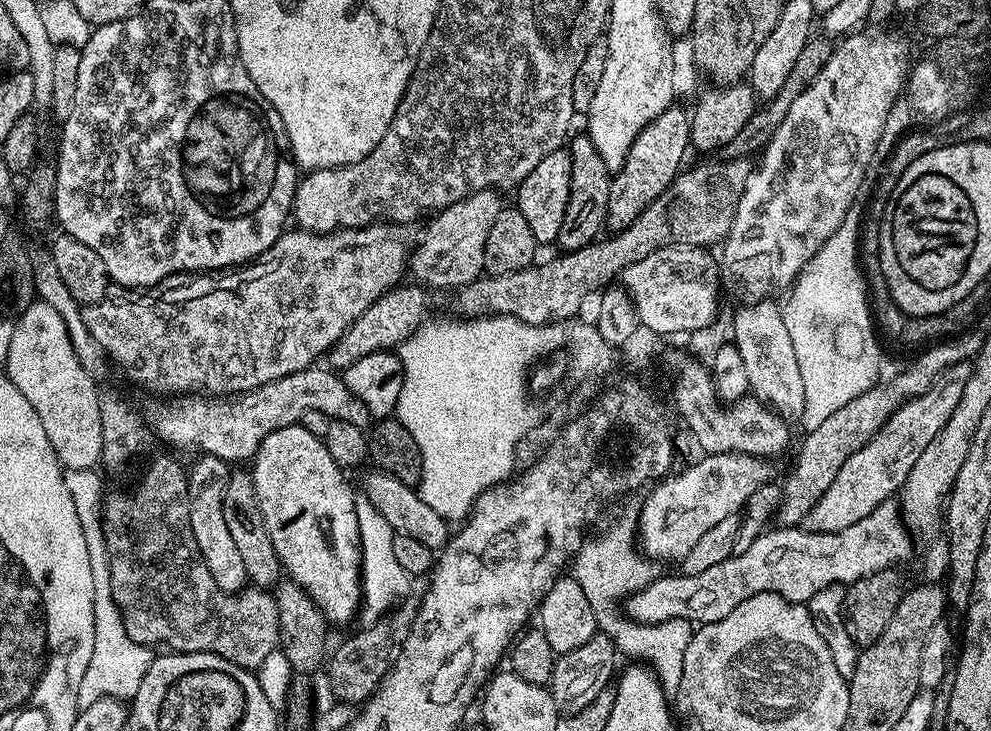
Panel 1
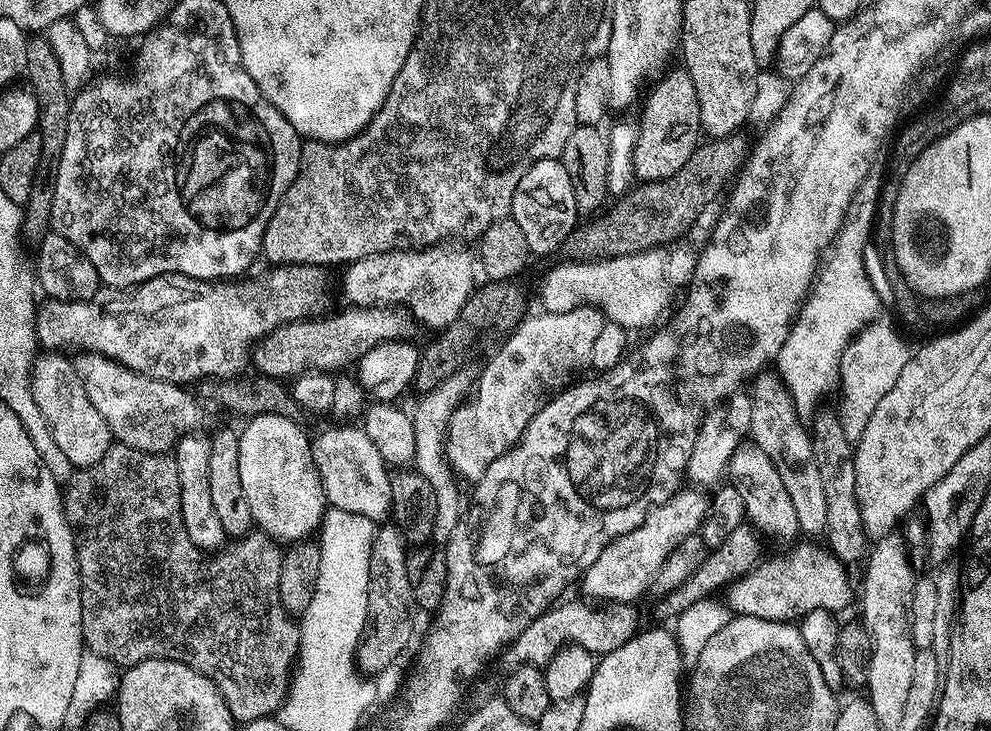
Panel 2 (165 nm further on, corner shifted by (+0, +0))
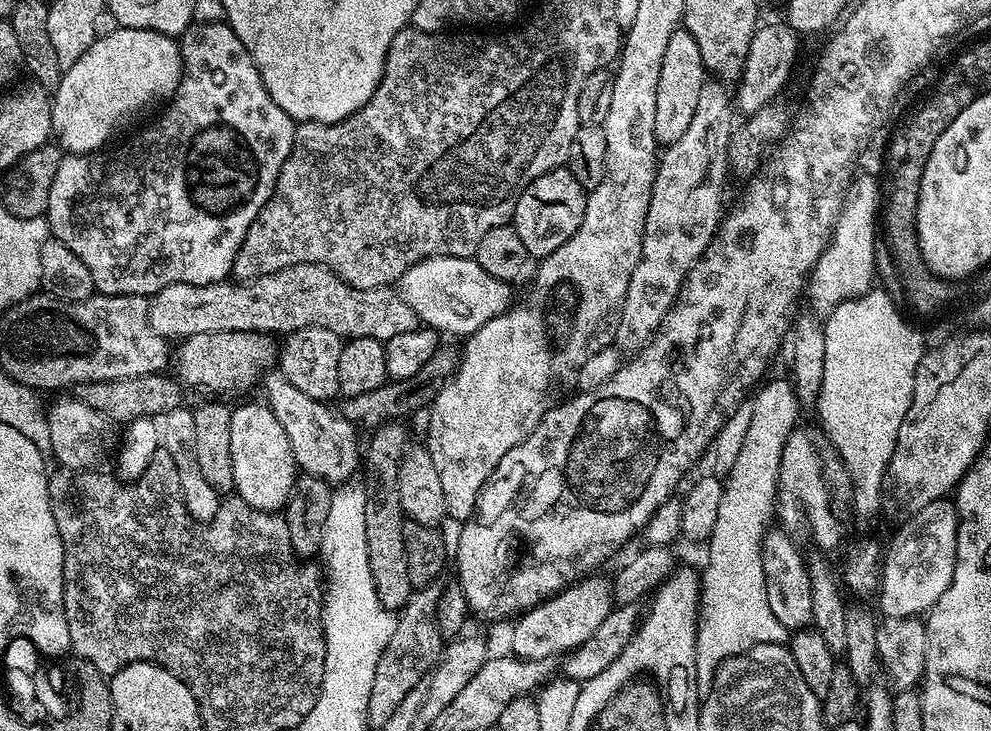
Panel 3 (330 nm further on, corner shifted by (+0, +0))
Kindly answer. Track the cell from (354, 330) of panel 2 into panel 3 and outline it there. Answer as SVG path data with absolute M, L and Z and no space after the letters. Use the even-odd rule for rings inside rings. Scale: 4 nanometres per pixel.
M219 332L218 334L194 334L185 336L179 341L177 350L174 352L174 368L176 364L175 379L181 385L189 389L196 388L201 384L204 388L209 388L209 393L224 394L220 392L244 392L251 384L259 383L264 373L269 371L278 360L278 344L267 332Z

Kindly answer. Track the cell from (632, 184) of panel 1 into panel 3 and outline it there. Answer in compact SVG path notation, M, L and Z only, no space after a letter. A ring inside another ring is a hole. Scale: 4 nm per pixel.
M683 26L670 34L670 43L666 45L666 54L662 57L662 70L658 77L658 110L654 114L654 134L656 143L667 146L678 142L682 134L690 127L690 118L694 118L694 109L698 107L698 94L706 79L706 69L698 42Z

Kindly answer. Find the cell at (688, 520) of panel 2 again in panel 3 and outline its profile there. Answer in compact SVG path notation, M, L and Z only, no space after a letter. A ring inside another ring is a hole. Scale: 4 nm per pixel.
M600 574L589 575L587 578L565 588L560 595L540 601L536 607L523 613L513 623L517 624L512 628L511 655L521 660L547 660L559 657L559 652L562 652L562 654L569 653L582 642L586 642L590 638L590 634L594 634L594 630L598 630L598 626L602 626L602 622L608 617L613 607L614 600L610 595L609 581L607 579L604 581Z

